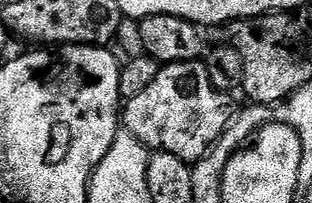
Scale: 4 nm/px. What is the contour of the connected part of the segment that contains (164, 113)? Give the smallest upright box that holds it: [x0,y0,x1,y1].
[122,61,234,165]

